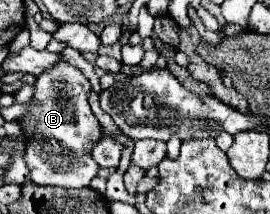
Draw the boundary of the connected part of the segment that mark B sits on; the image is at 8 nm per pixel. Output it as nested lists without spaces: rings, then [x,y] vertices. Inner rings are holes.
[[[64,59],[52,69],[44,71],[36,79],[36,91],[32,101],[38,105],[30,115],[22,117],[24,129],[28,129],[28,149],[26,163],[30,167],[30,177],[36,185],[56,185],[56,187],[88,187],[92,177],[98,173],[96,161],[90,157],[92,145],[100,139],[98,119],[88,105],[88,79]]]

